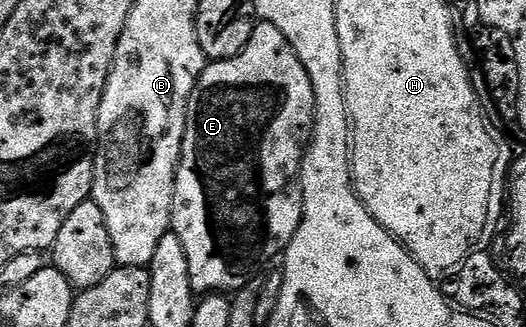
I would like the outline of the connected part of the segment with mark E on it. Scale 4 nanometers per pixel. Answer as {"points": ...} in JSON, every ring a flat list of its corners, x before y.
{"points":[[257,23,247,46,237,56,206,63,187,106,187,126,181,147,181,162,177,166,171,225,172,231,177,233,179,242,183,242,183,250,187,250,187,266,191,274,191,286,194,293,236,294,242,288,250,287,254,283,253,275,256,274,257,268,263,267,272,256,280,257,291,242,291,238,295,238,305,209,301,189,301,163,305,161,305,150,309,147,309,140,313,137,313,115,315,113,317,113,317,107,311,78,307,74,303,62,299,62,291,42,287,42,287,38,283,38,283,34,271,24]]}

